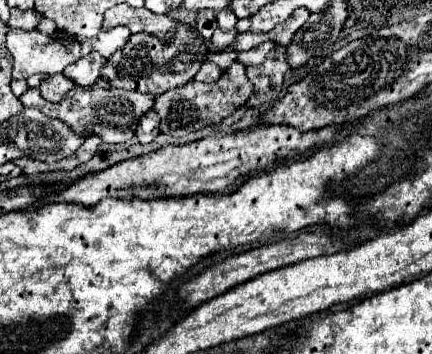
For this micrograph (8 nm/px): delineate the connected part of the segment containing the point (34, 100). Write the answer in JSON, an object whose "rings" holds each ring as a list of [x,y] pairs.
{"rings":[[[99,79],[89,89],[73,87],[71,93],[67,93],[59,103],[49,103],[41,97],[39,89],[29,89],[21,103],[25,107],[37,107],[49,117],[61,119],[73,127],[79,135],[99,135],[105,143],[123,143],[129,141],[135,135],[135,127],[139,119],[153,107],[155,97],[151,93],[139,93],[139,91],[125,91],[125,89],[113,89],[105,79]]]}

